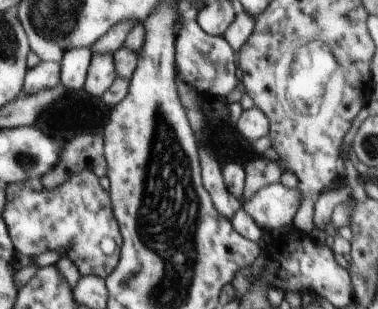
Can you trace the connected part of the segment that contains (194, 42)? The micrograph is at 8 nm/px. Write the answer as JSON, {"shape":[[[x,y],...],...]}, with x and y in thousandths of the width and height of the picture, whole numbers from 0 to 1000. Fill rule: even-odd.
{"shape":[[[521,65],[487,68],[463,133],[463,207],[476,252],[492,272],[508,272],[524,298],[566,304],[593,324],[608,298],[635,282],[624,252],[624,188],[619,162],[590,117],[558,117],[529,91]]]}

